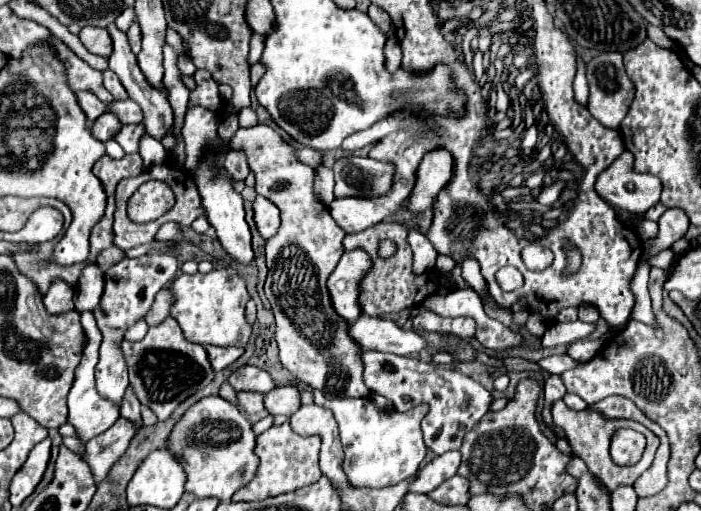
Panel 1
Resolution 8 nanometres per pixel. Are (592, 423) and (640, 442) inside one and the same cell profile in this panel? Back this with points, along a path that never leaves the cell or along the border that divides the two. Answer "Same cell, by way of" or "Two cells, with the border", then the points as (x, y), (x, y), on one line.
Two cells, with the border (643, 455), (635, 465), (618, 465), (610, 455), (610, 443), (615, 432), (618, 432), (620, 429), (633, 429), (643, 433), (646, 439)

